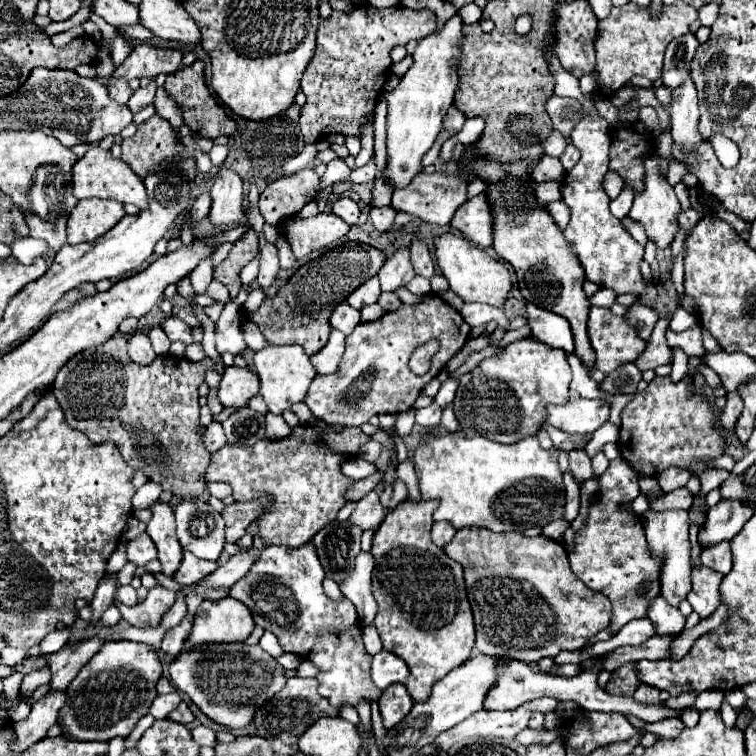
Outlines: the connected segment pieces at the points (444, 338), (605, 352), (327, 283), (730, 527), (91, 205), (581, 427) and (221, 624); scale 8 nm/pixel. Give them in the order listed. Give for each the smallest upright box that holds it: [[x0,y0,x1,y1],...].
[[305,294,469,426],[589,306,645,374],[249,242,385,354],[699,498,755,546],[67,200,123,242],[547,398,609,434],[185,596,255,648]]

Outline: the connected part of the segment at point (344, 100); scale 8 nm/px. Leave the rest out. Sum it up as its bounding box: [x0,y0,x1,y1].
[299,2,435,142]

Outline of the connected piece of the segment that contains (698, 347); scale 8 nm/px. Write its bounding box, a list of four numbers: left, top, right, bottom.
[667,324,705,358]

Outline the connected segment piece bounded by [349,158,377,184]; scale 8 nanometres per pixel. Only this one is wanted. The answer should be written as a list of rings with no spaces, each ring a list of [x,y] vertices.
[[[371,158],[363,168],[357,168],[349,174],[349,182],[351,184],[361,184],[361,182],[369,182],[373,180],[377,174],[377,168],[375,168],[375,158]]]

